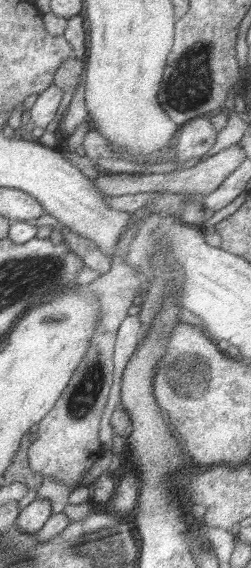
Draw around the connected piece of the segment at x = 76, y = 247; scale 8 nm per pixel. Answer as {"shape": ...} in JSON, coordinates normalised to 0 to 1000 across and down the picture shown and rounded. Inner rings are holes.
{"shape":[[[171,379],[171,382],[147,382],[139,389],[124,389],[147,403],[171,400],[171,396],[195,396],[211,403],[235,403],[251,410],[251,424],[267,428],[267,435],[331,460],[331,467],[371,477],[378,484],[426,484],[434,474],[442,474],[442,456],[426,449],[410,449],[378,428],[355,428],[355,421],[323,421],[315,414],[291,414],[267,400],[251,400],[243,393],[227,393],[219,382],[203,379]]]}

